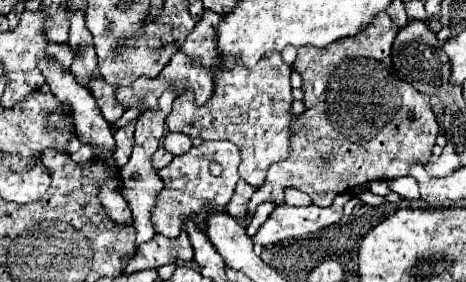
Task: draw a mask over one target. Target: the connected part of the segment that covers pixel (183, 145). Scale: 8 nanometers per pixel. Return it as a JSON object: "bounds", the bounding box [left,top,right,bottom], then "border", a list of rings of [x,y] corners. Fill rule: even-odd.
{"bounds":[163,133,193,155],"border":[[[167,133],[167,137],[163,139],[163,147],[167,151],[171,151],[173,155],[181,155],[181,153],[189,151],[193,145],[191,145],[191,139],[181,133]]]}

